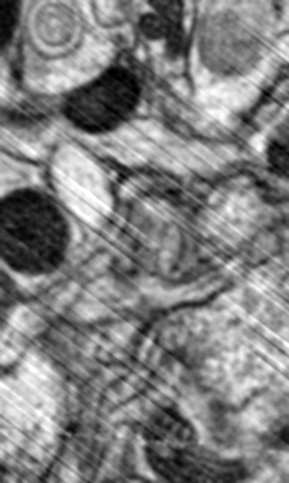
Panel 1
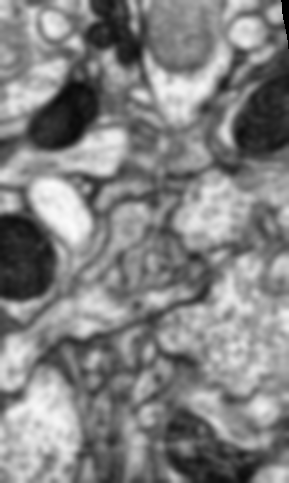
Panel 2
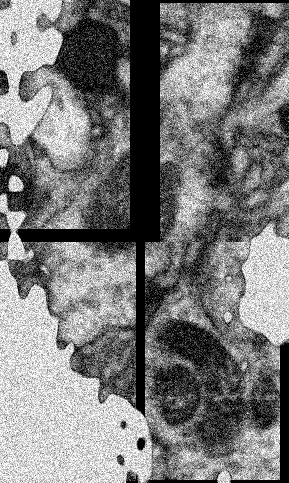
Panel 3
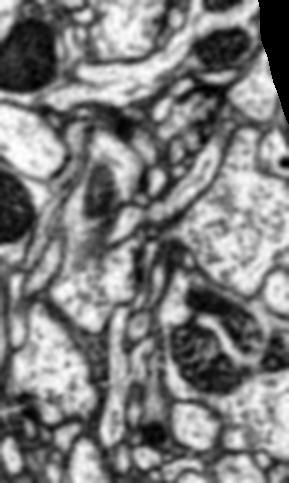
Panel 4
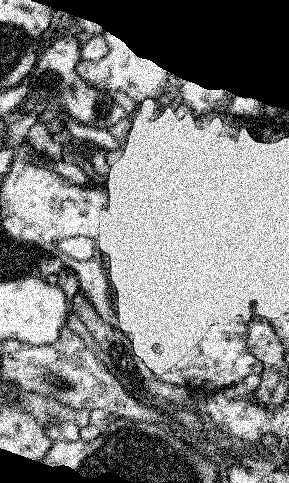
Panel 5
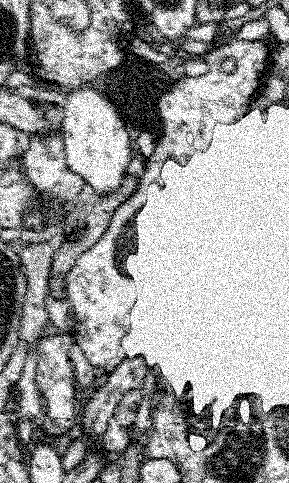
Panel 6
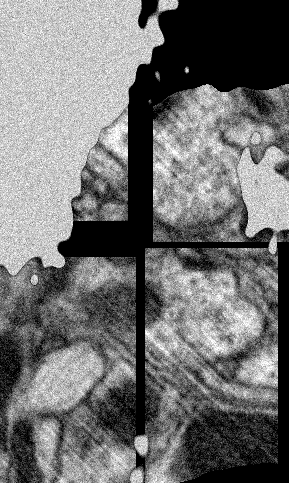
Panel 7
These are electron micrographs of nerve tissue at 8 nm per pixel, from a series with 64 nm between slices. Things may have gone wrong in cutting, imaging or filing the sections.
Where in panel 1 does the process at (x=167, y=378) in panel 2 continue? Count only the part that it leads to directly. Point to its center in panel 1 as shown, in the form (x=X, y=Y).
(x=138, y=380)

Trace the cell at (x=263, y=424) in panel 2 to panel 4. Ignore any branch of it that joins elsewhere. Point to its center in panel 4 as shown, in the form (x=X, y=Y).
(x=279, y=292)

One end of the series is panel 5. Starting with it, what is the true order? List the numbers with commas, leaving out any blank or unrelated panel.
5, 6, 3, 7, 4, 1, 2

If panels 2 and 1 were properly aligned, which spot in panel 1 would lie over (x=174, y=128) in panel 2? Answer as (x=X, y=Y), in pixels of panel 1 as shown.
(x=209, y=131)

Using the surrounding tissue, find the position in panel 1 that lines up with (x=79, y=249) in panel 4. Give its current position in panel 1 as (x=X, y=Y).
(x=92, y=300)

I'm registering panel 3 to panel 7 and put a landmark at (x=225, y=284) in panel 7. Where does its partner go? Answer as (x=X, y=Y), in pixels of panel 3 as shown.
(x=120, y=315)

